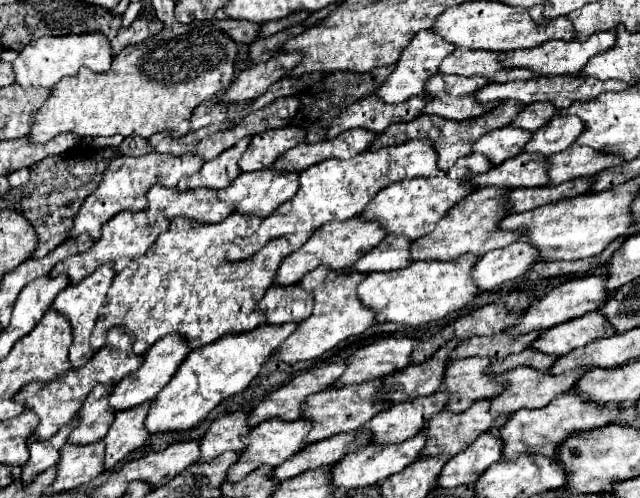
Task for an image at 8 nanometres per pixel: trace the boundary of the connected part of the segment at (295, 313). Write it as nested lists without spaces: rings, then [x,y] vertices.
[[[274,284],[266,290],[266,294],[258,300],[258,310],[266,316],[266,324],[286,324],[300,322],[312,314],[312,296],[308,292],[288,286],[276,288]]]

